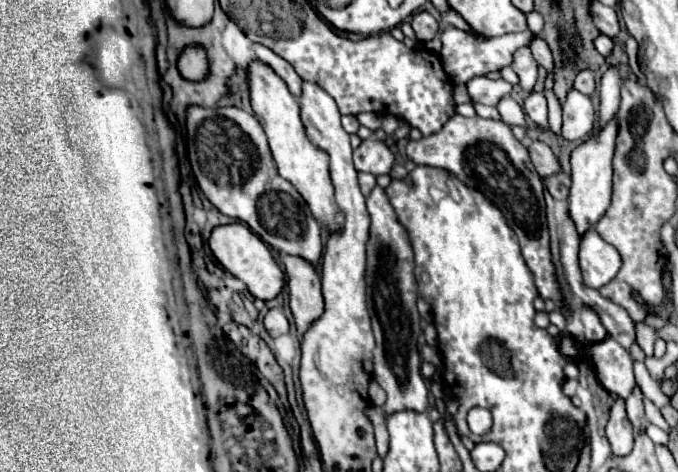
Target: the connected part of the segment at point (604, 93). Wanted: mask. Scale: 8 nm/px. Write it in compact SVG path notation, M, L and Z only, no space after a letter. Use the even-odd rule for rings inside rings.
M610 67L602 75L600 83L600 127L604 127L610 119L616 117L616 111L620 107L620 75L618 67Z

